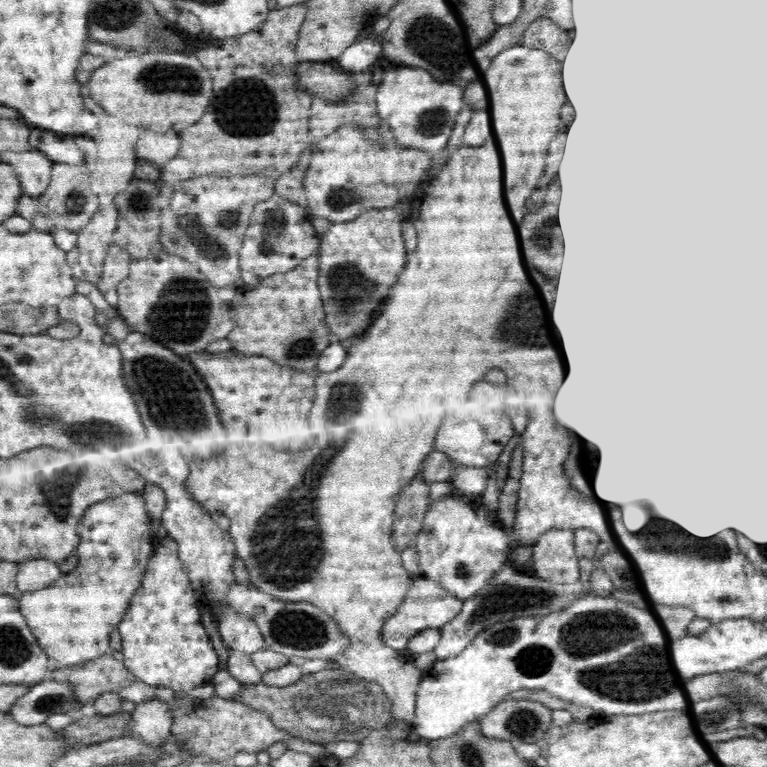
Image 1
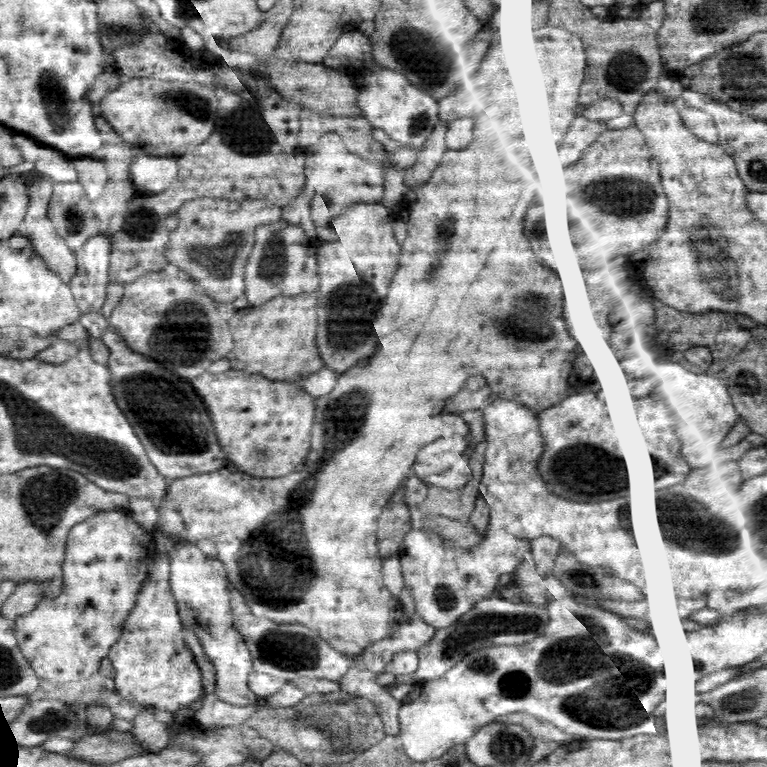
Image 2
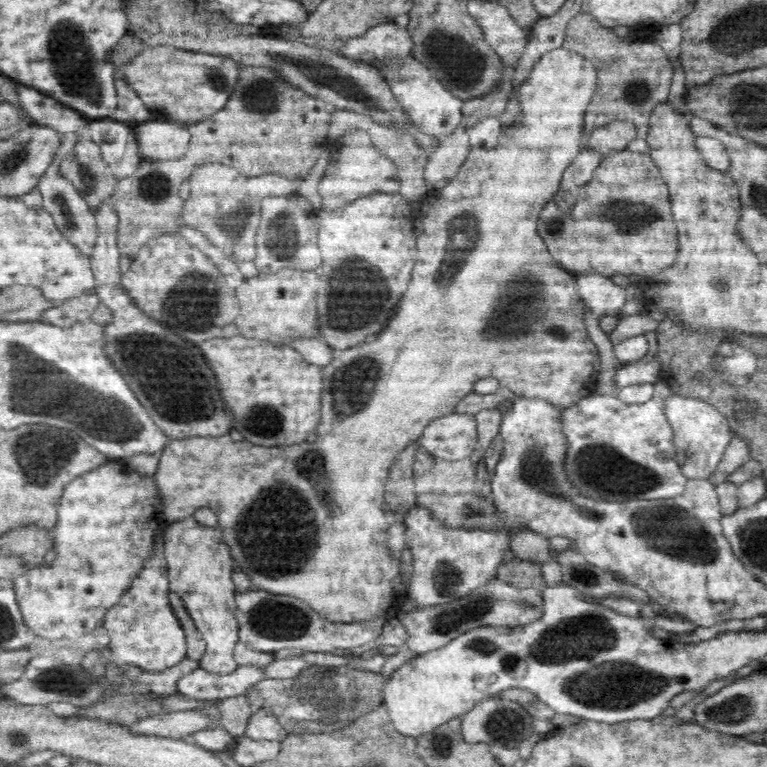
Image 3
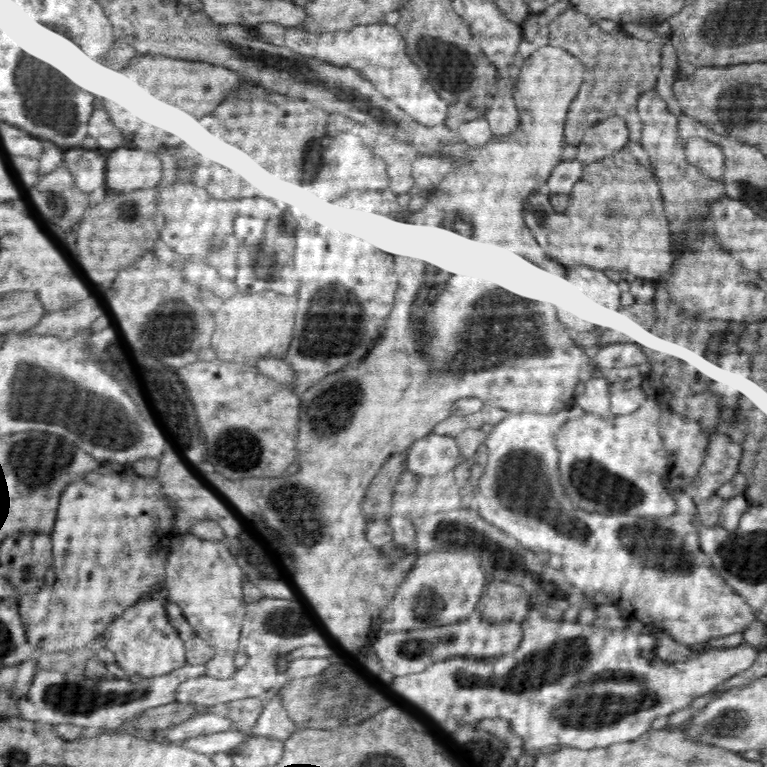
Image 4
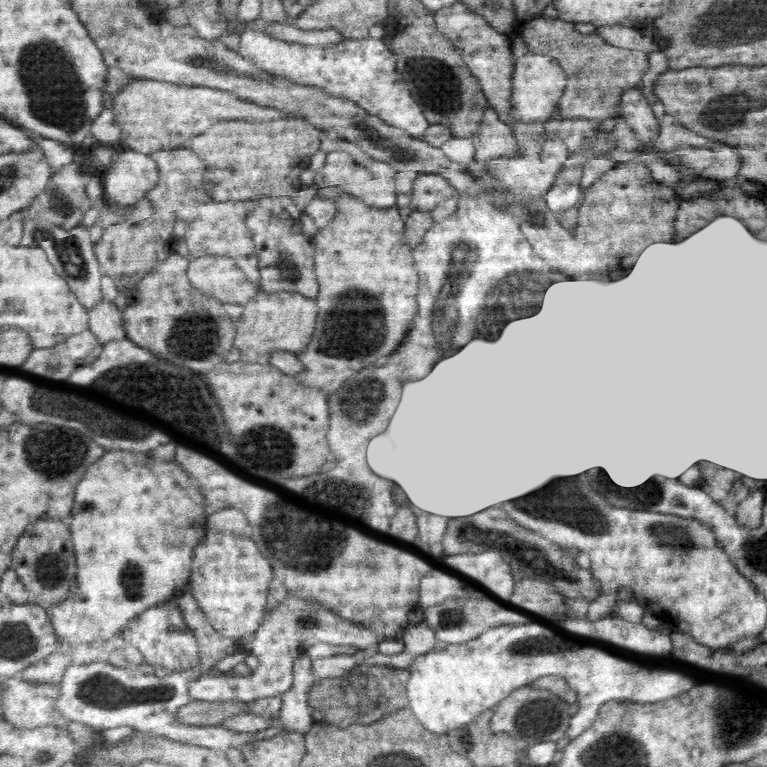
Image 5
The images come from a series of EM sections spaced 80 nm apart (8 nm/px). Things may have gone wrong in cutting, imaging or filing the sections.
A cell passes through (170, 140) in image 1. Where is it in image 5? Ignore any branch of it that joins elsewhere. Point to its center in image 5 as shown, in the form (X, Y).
(133, 174)

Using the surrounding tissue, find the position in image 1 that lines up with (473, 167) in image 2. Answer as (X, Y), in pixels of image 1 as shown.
(490, 165)

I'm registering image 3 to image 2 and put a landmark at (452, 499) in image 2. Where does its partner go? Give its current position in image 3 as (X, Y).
(455, 474)

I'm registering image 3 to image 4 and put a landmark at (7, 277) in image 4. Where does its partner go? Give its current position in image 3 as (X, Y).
(4, 272)

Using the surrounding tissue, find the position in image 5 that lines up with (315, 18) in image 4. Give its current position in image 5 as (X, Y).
(299, 34)

